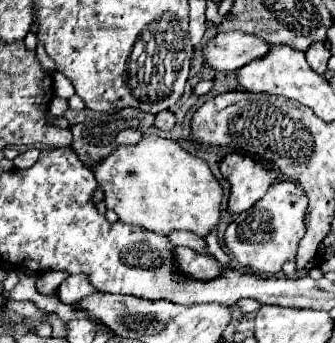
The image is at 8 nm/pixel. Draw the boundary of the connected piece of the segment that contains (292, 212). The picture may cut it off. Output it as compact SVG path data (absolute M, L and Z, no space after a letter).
M277 182L247 212L235 214L225 230L223 246L233 254L239 266L257 276L275 276L283 264L295 258L295 248L303 238L303 218L307 212L305 192L295 182Z

